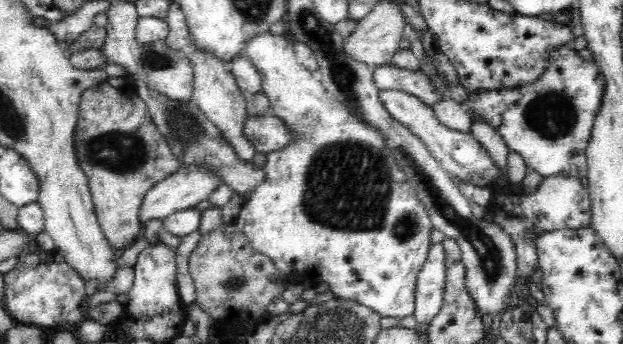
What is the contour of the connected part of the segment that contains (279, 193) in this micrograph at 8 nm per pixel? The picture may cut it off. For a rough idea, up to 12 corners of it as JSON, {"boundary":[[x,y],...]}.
{"boundary":[[293,43],[245,54],[293,140],[234,221],[279,272],[415,313],[434,228]]}

